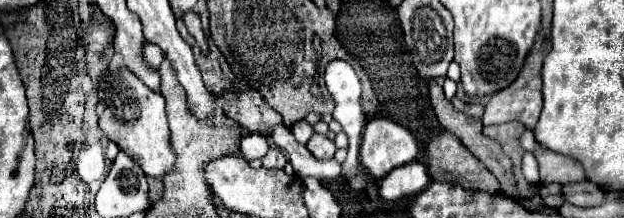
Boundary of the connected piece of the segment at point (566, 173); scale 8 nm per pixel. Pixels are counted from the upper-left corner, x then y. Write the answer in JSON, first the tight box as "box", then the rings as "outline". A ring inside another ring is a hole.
{"box":[533,147,585,183],"outline":[[[537,147],[533,151],[537,163],[539,163],[539,177],[543,183],[575,183],[575,181],[585,181],[583,167],[561,153],[555,153],[551,149],[541,149]]]}

